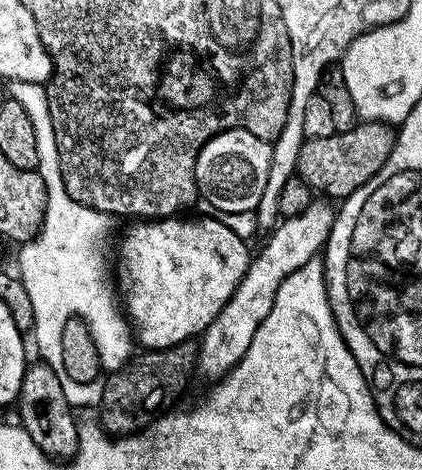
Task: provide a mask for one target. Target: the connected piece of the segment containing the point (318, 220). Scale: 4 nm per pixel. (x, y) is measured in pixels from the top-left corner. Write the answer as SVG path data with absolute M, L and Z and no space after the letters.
M312 203L308 211L285 218L267 236L271 237L267 239L266 246L259 253L257 250L244 279L240 279L236 291L232 293L232 299L224 303L220 315L216 315L214 322L200 335L199 374L221 379L231 373L236 363L244 359L244 351L252 347L252 338L256 331L260 331L260 323L268 319L268 311L272 311L272 303L276 299L276 293L280 291L280 283L284 283L284 279L292 275L292 271L304 267L304 263L315 260L323 252L326 239L330 236L330 228L334 226L336 213L333 208L330 210L328 206L318 204Z

